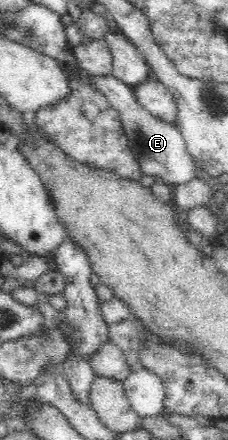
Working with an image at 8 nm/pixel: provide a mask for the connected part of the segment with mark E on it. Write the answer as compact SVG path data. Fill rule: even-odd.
M88 74L92 85L109 100L109 103L119 112L121 128L127 137L129 150L133 154L132 159L136 159L142 176L153 176L157 181L163 181L165 185L183 185L199 179L197 177L199 166L195 164L191 155L187 151L186 141L182 133L173 123L167 123L153 117L149 111L136 100L134 90L119 81L113 75L94 76Z

